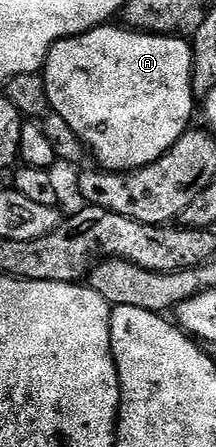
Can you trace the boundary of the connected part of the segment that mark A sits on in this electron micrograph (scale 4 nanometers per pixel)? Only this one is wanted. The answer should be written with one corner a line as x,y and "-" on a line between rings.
113,26
92,28
89,32
80,32
77,36
68,36
65,40
56,40
45,58
43,79
50,109
59,118
63,118
63,122
67,122
67,126
71,126
71,130
75,130
75,134
84,142
91,156
94,156
101,163
98,165
110,172
130,172
132,168
142,168
155,162
163,154
167,154
167,150
171,150
171,146
175,146
175,142
179,142
179,138
190,127
189,119
192,118
193,112
195,116
193,50
190,41
178,35
150,36
147,32
134,32
124,26
109,27

